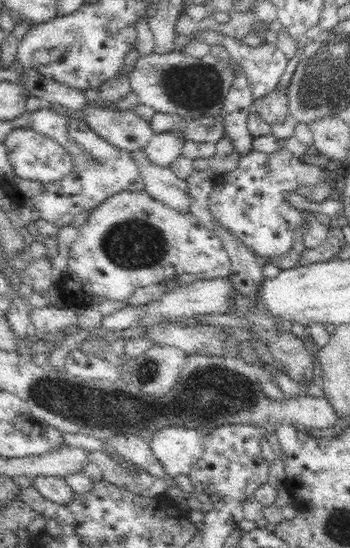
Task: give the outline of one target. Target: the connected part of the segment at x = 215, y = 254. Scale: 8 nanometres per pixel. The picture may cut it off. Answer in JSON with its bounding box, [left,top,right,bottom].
[58,191,231,305]

